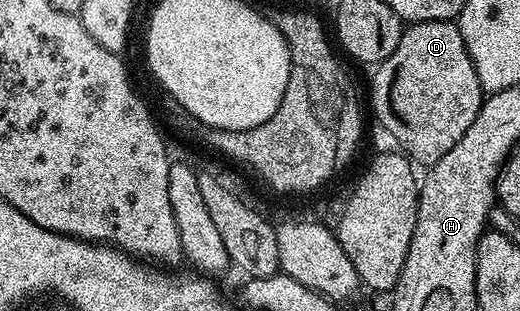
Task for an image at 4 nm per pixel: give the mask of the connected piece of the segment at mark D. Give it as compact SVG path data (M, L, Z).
M454 20L445 22L416 22L407 25L400 36L400 44L396 44L396 52L383 62L373 67L374 79L370 82L370 106L378 117L378 122L399 142L407 158L415 163L423 162L429 168L468 132L472 120L476 120L476 112L480 112L484 101L484 91L480 84L480 76L476 76L476 68L472 58L468 56L468 48L458 31L458 23Z

